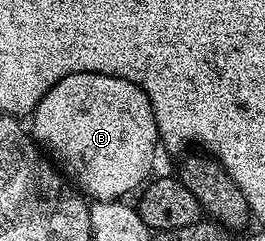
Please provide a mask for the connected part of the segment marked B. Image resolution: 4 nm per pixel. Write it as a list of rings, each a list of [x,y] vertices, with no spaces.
[[[98,72],[71,74],[47,90],[45,97],[37,103],[37,109],[31,113],[32,120],[31,132],[36,143],[90,201],[121,200],[128,197],[125,196],[128,192],[136,193],[150,179],[149,171],[157,156],[159,137],[151,102],[137,84]]]

